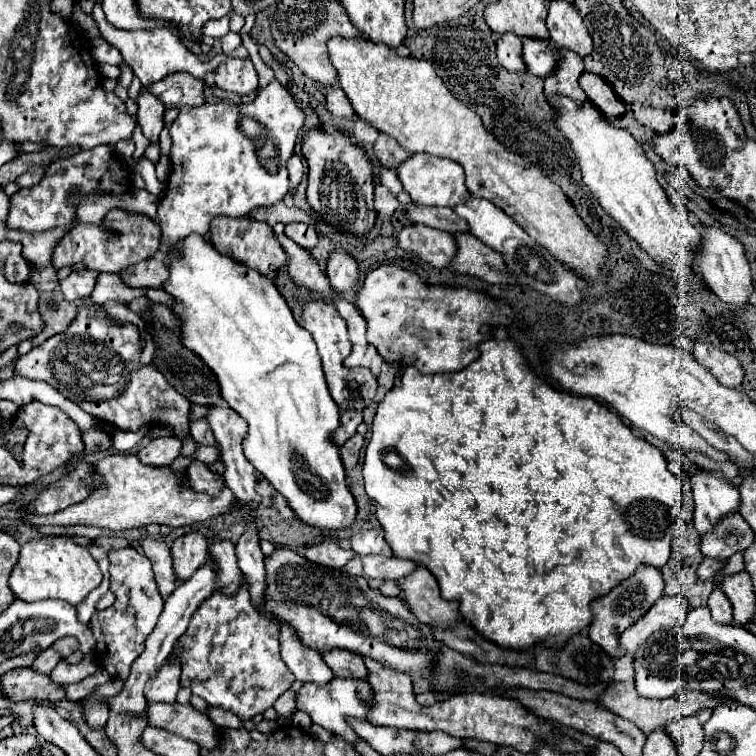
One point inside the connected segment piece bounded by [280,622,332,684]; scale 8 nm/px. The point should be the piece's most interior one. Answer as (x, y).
(306, 664)

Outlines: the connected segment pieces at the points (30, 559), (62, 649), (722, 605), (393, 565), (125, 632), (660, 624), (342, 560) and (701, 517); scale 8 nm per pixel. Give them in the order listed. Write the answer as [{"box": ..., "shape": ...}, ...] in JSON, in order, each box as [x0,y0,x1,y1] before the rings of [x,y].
[{"box":[10,538,102,604],"shape":[[[34,538],[22,546],[20,560],[10,576],[10,590],[18,600],[36,602],[58,598],[70,604],[80,604],[102,582],[102,572],[86,546],[76,544],[72,538]]]},{"box":[54,638,78,658],"shape":[[[64,638],[64,640],[60,640],[60,644],[54,644],[54,648],[66,658],[66,656],[70,656],[74,650],[78,650],[78,640],[76,640],[76,638]]]},{"box":[708,590,732,624],"shape":[[[714,590],[710,594],[710,600],[708,600],[708,608],[712,612],[712,618],[716,622],[722,622],[722,624],[730,624],[732,622],[732,606],[730,606],[730,600],[726,598],[726,594],[722,590]]]},{"box":[362,556,416,580],"shape":[[[364,556],[362,558],[364,576],[366,578],[380,578],[380,580],[400,580],[408,576],[416,564],[412,560],[396,558],[396,556]]]},{"box":[90,546,164,680],"shape":[[[126,546],[120,550],[110,550],[108,558],[110,558],[110,590],[114,592],[116,602],[106,610],[96,612],[90,620],[90,628],[96,638],[94,660],[112,678],[126,680],[132,662],[140,656],[140,652],[144,652],[144,642],[158,622],[164,600],[156,588],[152,564],[142,552],[138,552],[132,546]]]},{"box":[620,596,688,654],"shape":[[[662,596],[624,636],[620,636],[620,644],[628,654],[634,654],[640,644],[644,644],[650,634],[660,630],[672,630],[684,624],[688,614],[688,598],[678,596]]]},{"box":[304,540,354,568],"shape":[[[324,540],[320,544],[304,548],[304,556],[310,562],[326,568],[344,568],[344,564],[354,558],[354,552],[350,548],[342,548],[334,540]]]},{"box":[690,470,740,534],"shape":[[[696,470],[690,476],[694,494],[694,528],[698,534],[706,534],[720,520],[720,514],[738,510],[740,494],[728,480],[722,480],[708,470]]]}]

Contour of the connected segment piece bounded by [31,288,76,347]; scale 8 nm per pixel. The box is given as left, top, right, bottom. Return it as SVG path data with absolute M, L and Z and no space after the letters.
M54 288L50 292L40 292L40 300L38 300L38 310L42 314L42 320L46 324L44 332L33 338L33 347L37 347L48 340L54 334L64 332L64 328L68 328L68 324L72 322L72 318L76 316L76 304L74 302L66 302L66 300L54 300L54 296L62 296L60 288Z

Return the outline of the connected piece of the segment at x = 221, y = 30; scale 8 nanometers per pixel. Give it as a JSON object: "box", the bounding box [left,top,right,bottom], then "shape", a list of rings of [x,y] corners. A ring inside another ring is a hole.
{"box":[204,16,230,38],"shape":[[[224,16],[220,20],[214,20],[214,22],[208,22],[204,24],[204,36],[212,36],[212,38],[222,38],[224,34],[228,34],[228,22],[230,22],[230,16]]]}

